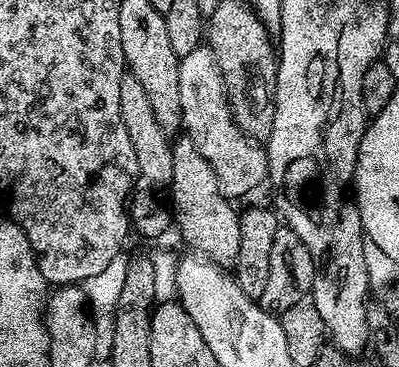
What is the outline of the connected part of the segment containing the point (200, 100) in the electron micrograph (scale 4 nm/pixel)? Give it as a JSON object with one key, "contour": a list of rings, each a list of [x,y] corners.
{"contour":[[[209,45],[192,49],[192,53],[181,56],[178,61],[180,69],[180,109],[185,134],[200,149],[200,157],[212,165],[216,173],[216,181],[220,181],[220,193],[224,193],[231,201],[238,201],[241,195],[254,191],[265,184],[268,179],[266,169],[266,149],[259,140],[250,139],[239,129],[230,112],[228,97],[224,89],[224,77],[220,77],[220,65],[216,65],[216,53],[212,53]]]}

